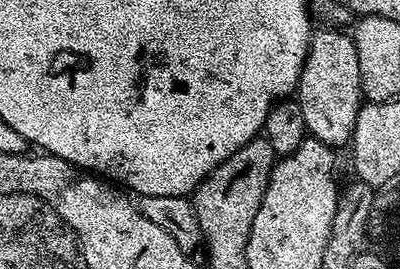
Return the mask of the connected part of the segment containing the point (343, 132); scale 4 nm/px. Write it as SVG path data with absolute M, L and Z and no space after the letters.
M331 28L312 31L297 89L297 102L301 106L301 118L305 118L308 137L328 144L332 150L339 150L342 144L343 147L350 145L364 100L358 46L352 37Z

